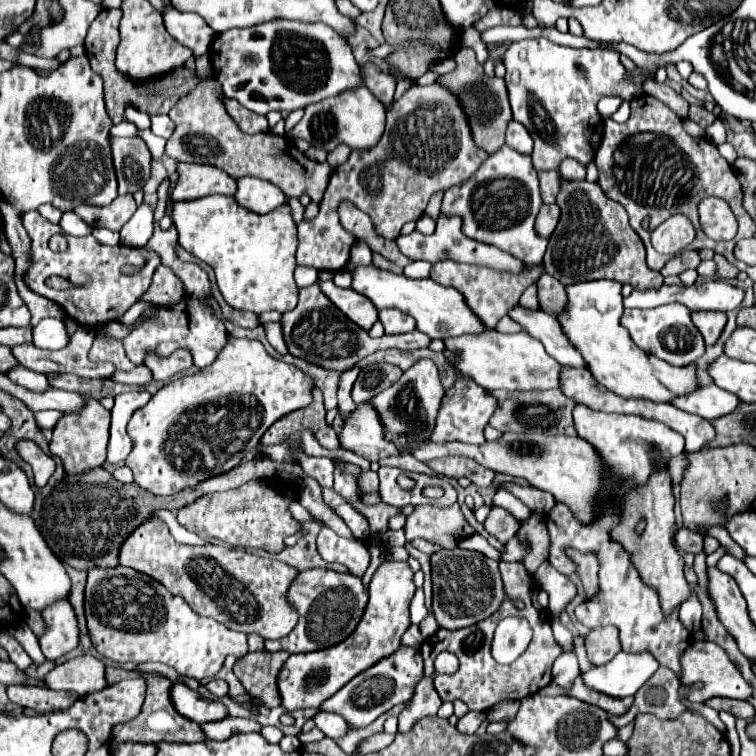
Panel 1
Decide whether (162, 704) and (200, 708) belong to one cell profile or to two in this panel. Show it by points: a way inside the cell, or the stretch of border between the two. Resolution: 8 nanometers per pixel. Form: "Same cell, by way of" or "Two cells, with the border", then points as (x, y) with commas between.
Two cells, with the border (172, 683), (170, 697), (178, 713), (200, 725)

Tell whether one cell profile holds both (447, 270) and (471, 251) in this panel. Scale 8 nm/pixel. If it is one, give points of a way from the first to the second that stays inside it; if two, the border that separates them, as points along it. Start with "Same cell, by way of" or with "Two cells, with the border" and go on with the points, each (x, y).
Two cells, with the border (433, 264), (442, 259), (453, 259), (461, 264), (492, 267), (493, 270), (516, 275), (524, 272), (526, 265)

